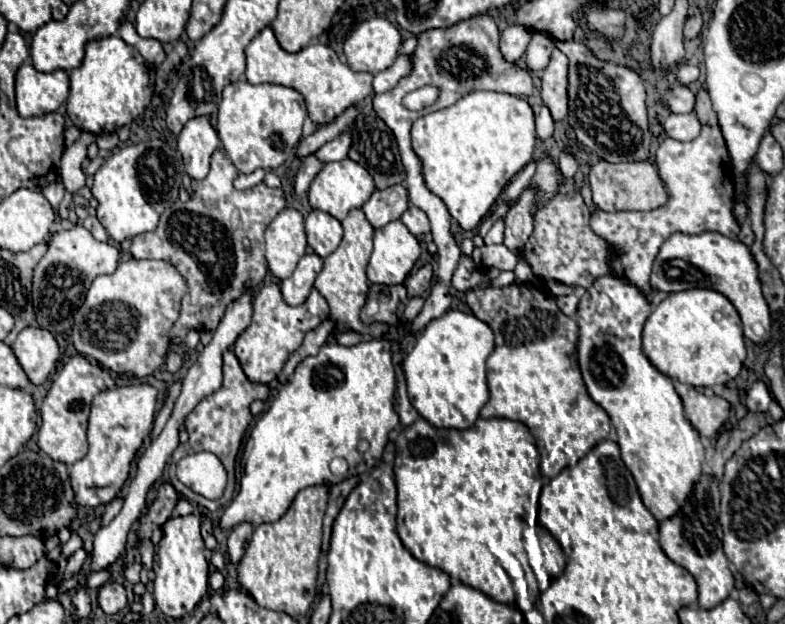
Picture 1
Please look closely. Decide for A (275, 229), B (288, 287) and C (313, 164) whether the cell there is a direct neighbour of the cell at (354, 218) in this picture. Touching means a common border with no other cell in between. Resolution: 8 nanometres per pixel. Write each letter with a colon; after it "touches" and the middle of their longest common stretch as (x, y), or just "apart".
A: apart
B: touches (318, 273)
C: apart

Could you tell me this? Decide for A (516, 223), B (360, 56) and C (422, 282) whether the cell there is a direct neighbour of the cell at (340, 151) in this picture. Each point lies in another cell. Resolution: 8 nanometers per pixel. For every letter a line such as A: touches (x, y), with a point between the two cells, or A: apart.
A: apart
B: apart
C: apart

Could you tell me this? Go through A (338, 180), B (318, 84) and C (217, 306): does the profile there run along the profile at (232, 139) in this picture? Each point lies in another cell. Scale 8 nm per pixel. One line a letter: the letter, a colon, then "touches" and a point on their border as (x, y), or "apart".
A: apart
B: touches (283, 86)
C: touches (230, 159)

